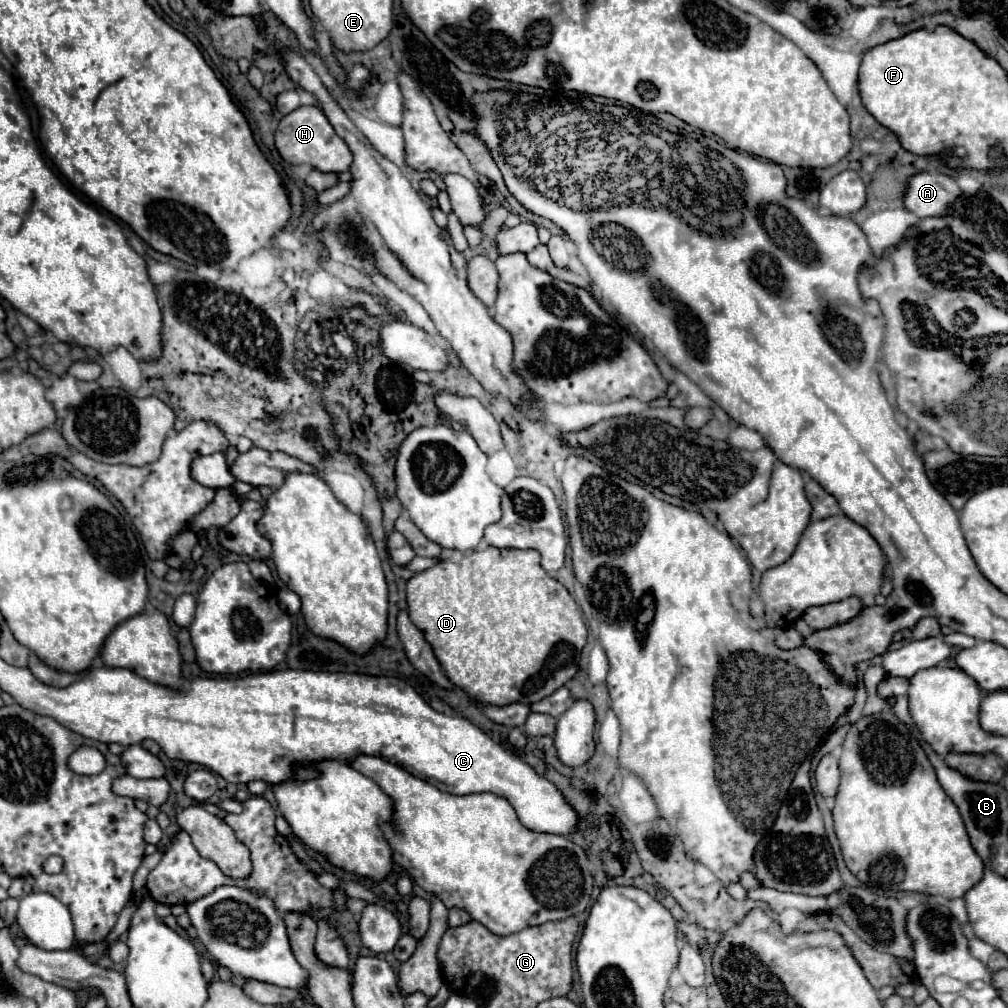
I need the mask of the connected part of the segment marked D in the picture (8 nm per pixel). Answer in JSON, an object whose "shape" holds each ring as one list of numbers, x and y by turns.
{"shape":[[486,547,484,551,474,551,470,555,464,555,460,563,452,563,452,561,442,561,422,573,416,573,414,577,410,577,406,581,406,601,408,601,408,615,412,619,412,623,424,633,426,641,432,645,444,673,448,675,448,679,466,689,472,697,476,697,478,701,486,701,492,705,506,705,510,701,518,701,522,697,522,703,530,705,534,701,540,701,544,697,548,697,550,693,554,693,558,687,562,687,568,679,574,677,574,673,578,671,578,657,582,647,586,645,586,625,582,621,582,611,576,605,576,601,572,599,572,595,568,593,568,589,558,583,556,579,552,579,542,567,540,567,540,553,534,549,496,549,496,547]]}

